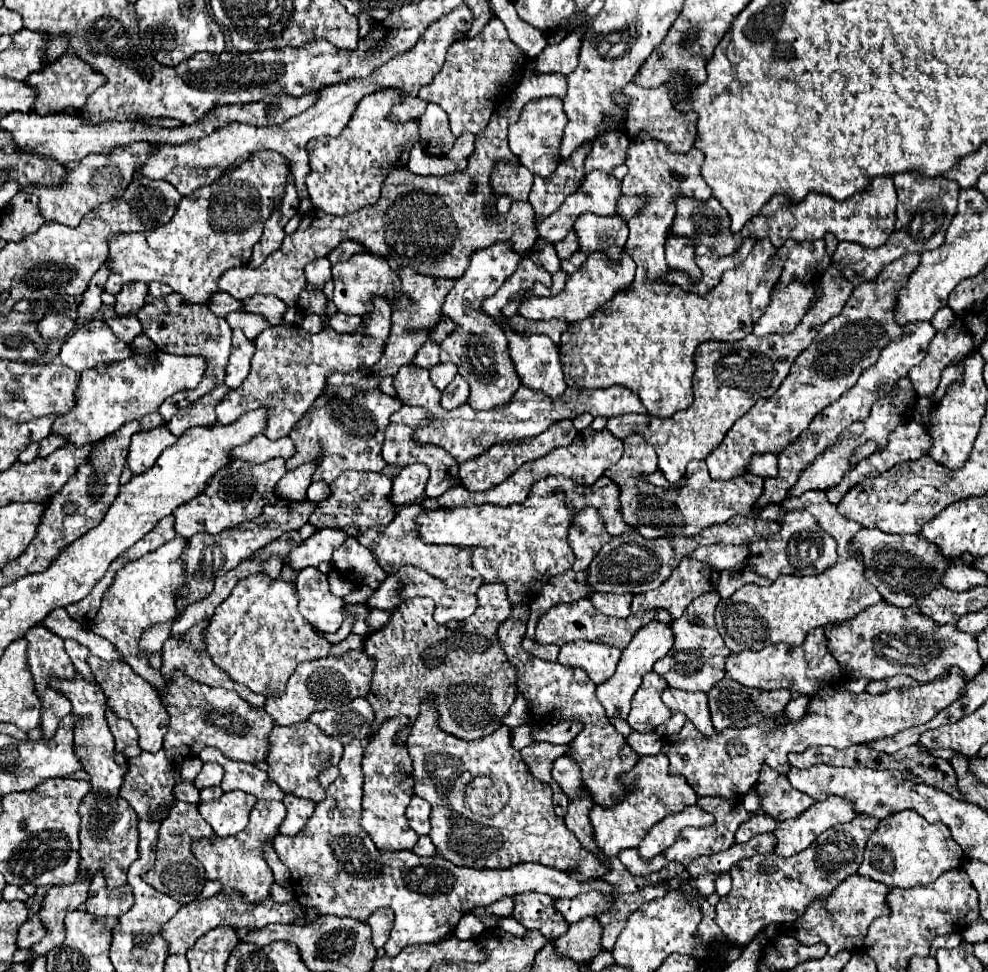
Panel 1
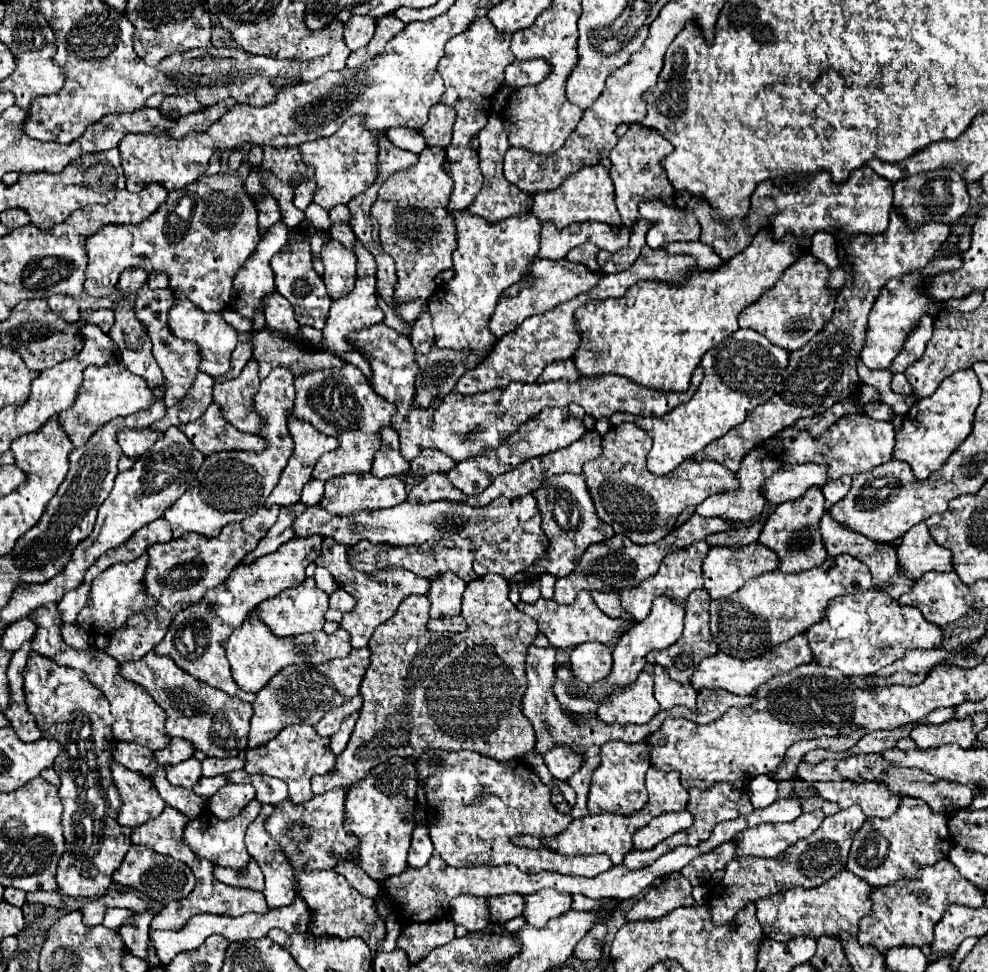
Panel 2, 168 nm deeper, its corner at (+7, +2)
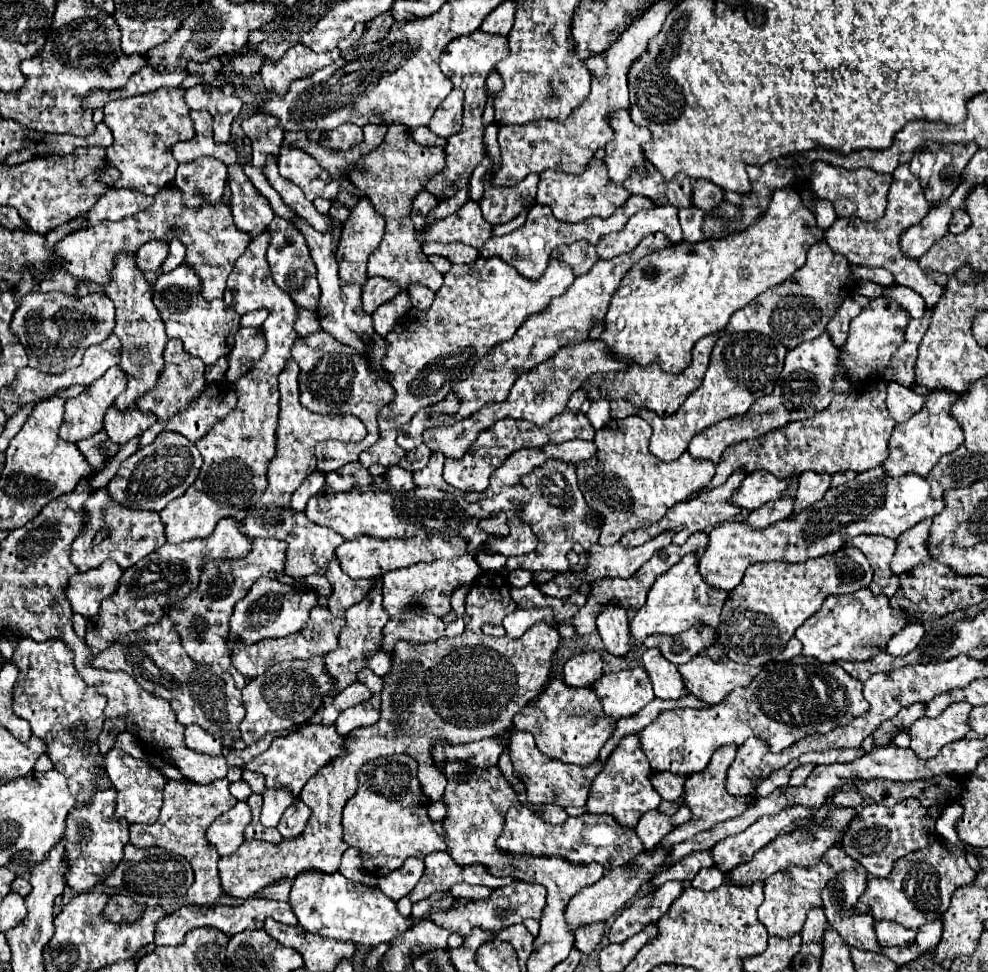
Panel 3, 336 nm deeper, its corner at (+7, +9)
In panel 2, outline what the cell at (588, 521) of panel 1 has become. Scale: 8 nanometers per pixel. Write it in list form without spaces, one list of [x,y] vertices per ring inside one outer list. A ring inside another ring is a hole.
[[[582,475],[550,477],[544,481],[544,485],[540,485],[534,491],[534,497],[538,501],[538,509],[542,515],[542,529],[550,539],[550,547],[548,553],[528,569],[528,573],[518,573],[514,581],[522,581],[524,577],[540,577],[542,573],[552,573],[554,577],[566,577],[568,573],[574,571],[578,559],[592,543],[606,541],[614,535],[614,529],[608,523],[600,521],[600,517],[596,517],[594,503],[590,499]]]

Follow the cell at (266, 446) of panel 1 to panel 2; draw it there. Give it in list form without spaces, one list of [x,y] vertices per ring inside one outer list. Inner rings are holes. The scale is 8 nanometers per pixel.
[[[212,403],[200,419],[180,425],[180,431],[188,435],[192,445],[204,455],[212,455],[220,451],[262,453],[268,447],[268,443],[262,437],[242,433],[230,423],[226,423],[220,417],[220,407],[216,403]]]

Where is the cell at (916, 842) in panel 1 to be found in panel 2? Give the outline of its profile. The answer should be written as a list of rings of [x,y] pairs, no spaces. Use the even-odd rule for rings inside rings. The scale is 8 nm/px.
[[[904,797],[898,811],[888,819],[866,819],[862,829],[854,835],[852,851],[846,869],[864,879],[872,887],[884,887],[900,881],[902,877],[914,877],[922,867],[948,859],[952,841],[946,829],[946,817],[932,813],[924,801]]]

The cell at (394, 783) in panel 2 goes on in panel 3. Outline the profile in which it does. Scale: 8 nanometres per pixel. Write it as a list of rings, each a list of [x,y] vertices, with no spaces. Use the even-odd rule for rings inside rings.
[[[408,754],[370,760],[358,770],[356,794],[344,806],[344,842],[360,848],[364,868],[376,878],[398,870],[406,858],[422,860],[434,850],[446,850],[442,822],[428,818],[430,800],[424,798],[416,772],[418,762]]]

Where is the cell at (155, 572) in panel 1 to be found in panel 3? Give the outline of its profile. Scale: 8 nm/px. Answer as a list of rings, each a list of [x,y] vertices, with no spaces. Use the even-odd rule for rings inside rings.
[[[102,562],[96,570],[88,570],[84,574],[78,572],[76,578],[72,578],[72,582],[66,586],[72,610],[84,618],[96,616],[100,602],[116,592],[120,576],[122,570],[116,566],[116,562]]]

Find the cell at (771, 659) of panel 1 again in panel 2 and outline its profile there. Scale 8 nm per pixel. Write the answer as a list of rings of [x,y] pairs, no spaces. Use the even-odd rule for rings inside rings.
[[[800,633],[780,645],[774,645],[770,651],[766,651],[764,655],[760,657],[754,657],[754,659],[736,659],[736,657],[728,657],[726,653],[718,651],[716,655],[704,659],[698,667],[698,671],[694,673],[692,677],[692,687],[694,689],[702,689],[702,687],[710,687],[710,689],[726,689],[734,695],[752,695],[756,693],[756,689],[760,685],[764,685],[764,681],[770,681],[776,673],[786,673],[786,671],[792,671],[800,665],[806,665],[806,663],[812,663],[814,661],[814,655],[810,651],[810,645],[808,645],[808,637],[806,633]]]

